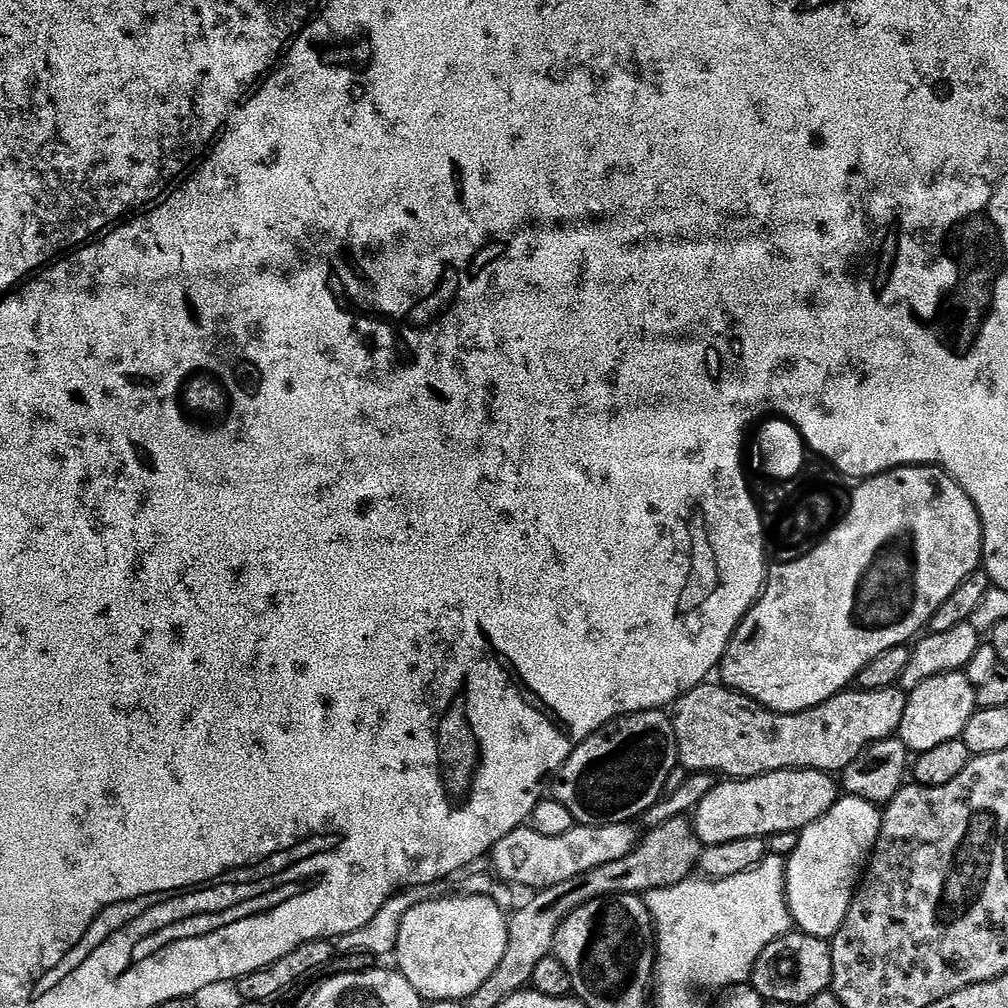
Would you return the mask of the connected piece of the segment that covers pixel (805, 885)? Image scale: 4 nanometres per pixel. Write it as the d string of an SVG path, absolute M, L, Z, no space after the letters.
M841 795L822 814L822 818L806 826L795 837L796 845L792 853L787 853L784 870L784 899L788 902L788 913L792 916L793 925L807 936L819 940L831 941L836 931L842 926L846 914L852 905L852 897L856 895L856 885L871 857L872 849L884 821L881 809L877 805L857 796Z

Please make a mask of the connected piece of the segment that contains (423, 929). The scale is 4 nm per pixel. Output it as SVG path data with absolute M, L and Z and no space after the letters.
M445 894L435 900L427 900L402 918L402 926L398 930L398 942L394 953L395 967L418 990L421 1000L467 1001L469 996L481 988L498 970L508 945L508 921L505 909L498 907L495 899L487 894L470 896L467 894Z

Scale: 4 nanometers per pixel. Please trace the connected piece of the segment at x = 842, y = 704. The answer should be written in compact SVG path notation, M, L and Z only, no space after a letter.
M856 686L810 710L772 712L740 692L691 688L675 701L671 709L670 731L679 767L681 764L692 774L707 772L738 780L791 768L840 774L869 744L899 733L907 701L908 693L900 686L884 689Z

